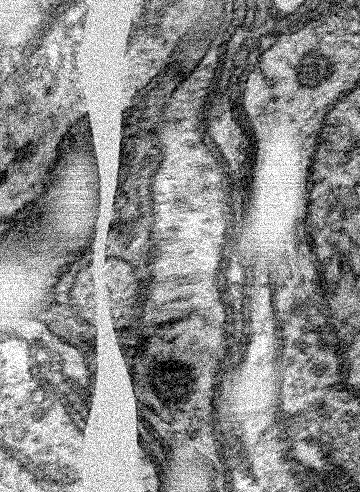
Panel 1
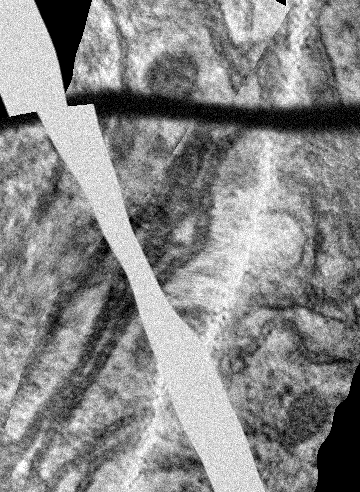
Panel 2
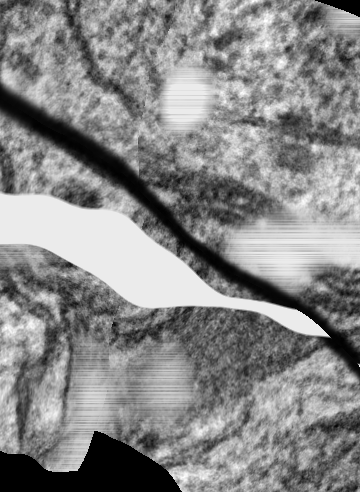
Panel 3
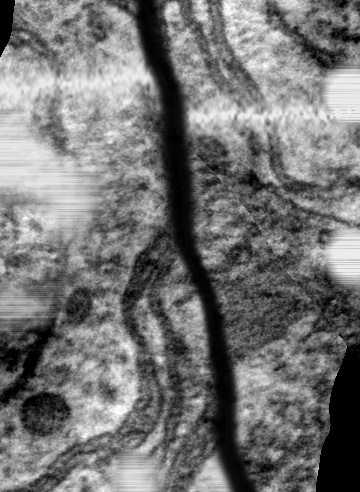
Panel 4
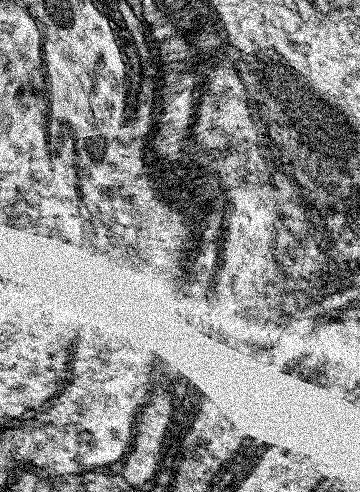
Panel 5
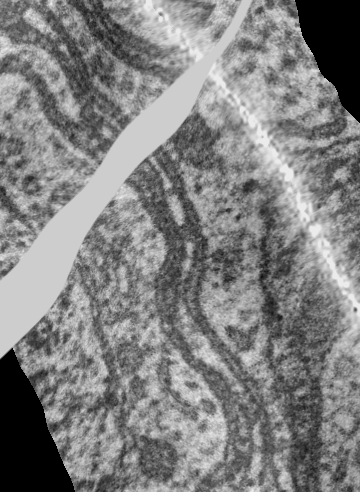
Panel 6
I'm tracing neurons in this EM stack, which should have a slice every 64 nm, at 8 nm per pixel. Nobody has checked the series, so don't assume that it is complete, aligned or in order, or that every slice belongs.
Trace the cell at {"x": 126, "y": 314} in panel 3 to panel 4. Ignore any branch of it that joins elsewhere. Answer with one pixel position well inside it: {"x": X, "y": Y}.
{"x": 223, "y": 212}

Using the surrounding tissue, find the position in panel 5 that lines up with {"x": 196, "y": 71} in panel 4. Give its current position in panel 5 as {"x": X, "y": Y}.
{"x": 200, "y": 474}

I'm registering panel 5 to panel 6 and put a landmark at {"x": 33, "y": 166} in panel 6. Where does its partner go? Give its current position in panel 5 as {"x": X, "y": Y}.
{"x": 111, "y": 376}

